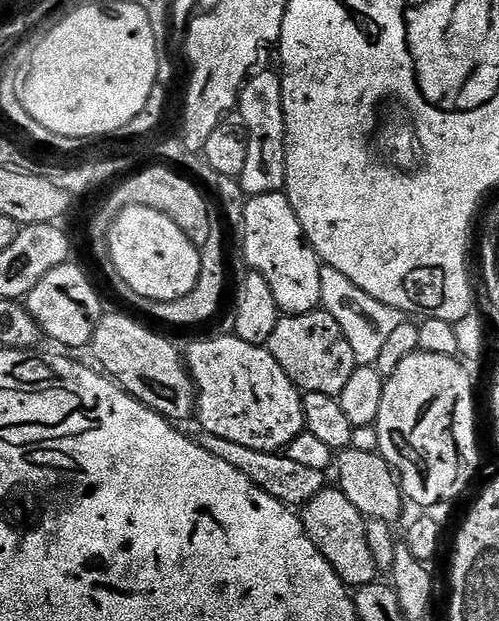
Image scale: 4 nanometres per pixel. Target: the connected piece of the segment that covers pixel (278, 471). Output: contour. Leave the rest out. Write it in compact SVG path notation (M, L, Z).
M203 432L198 437L199 444L213 454L213 458L221 458L221 462L227 462L233 466L233 470L241 470L249 482L261 486L265 494L273 494L273 498L280 500L282 504L288 505L296 510L302 509L317 494L321 494L328 487L328 477L321 470L312 470L292 462L285 454L277 452L262 452L261 450L249 450L249 446L241 446L237 442L229 442L225 438L217 438L217 434Z

